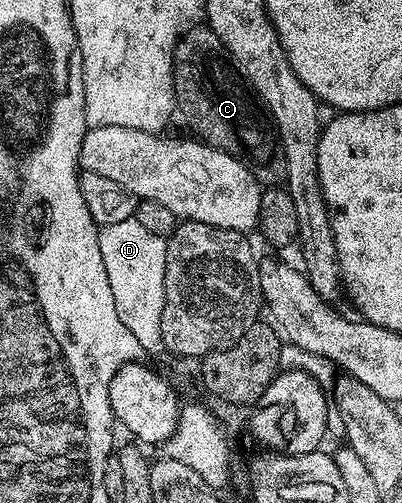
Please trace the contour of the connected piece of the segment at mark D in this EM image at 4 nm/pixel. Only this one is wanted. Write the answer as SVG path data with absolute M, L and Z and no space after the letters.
M136 219L114 222L100 228L98 250L102 250L102 263L106 265L106 278L110 278L110 291L114 294L114 306L118 310L120 324L134 334L136 347L141 353L156 356L165 351L162 342L162 310L164 309L164 283L166 282L166 250L168 241L158 234L150 234Z

